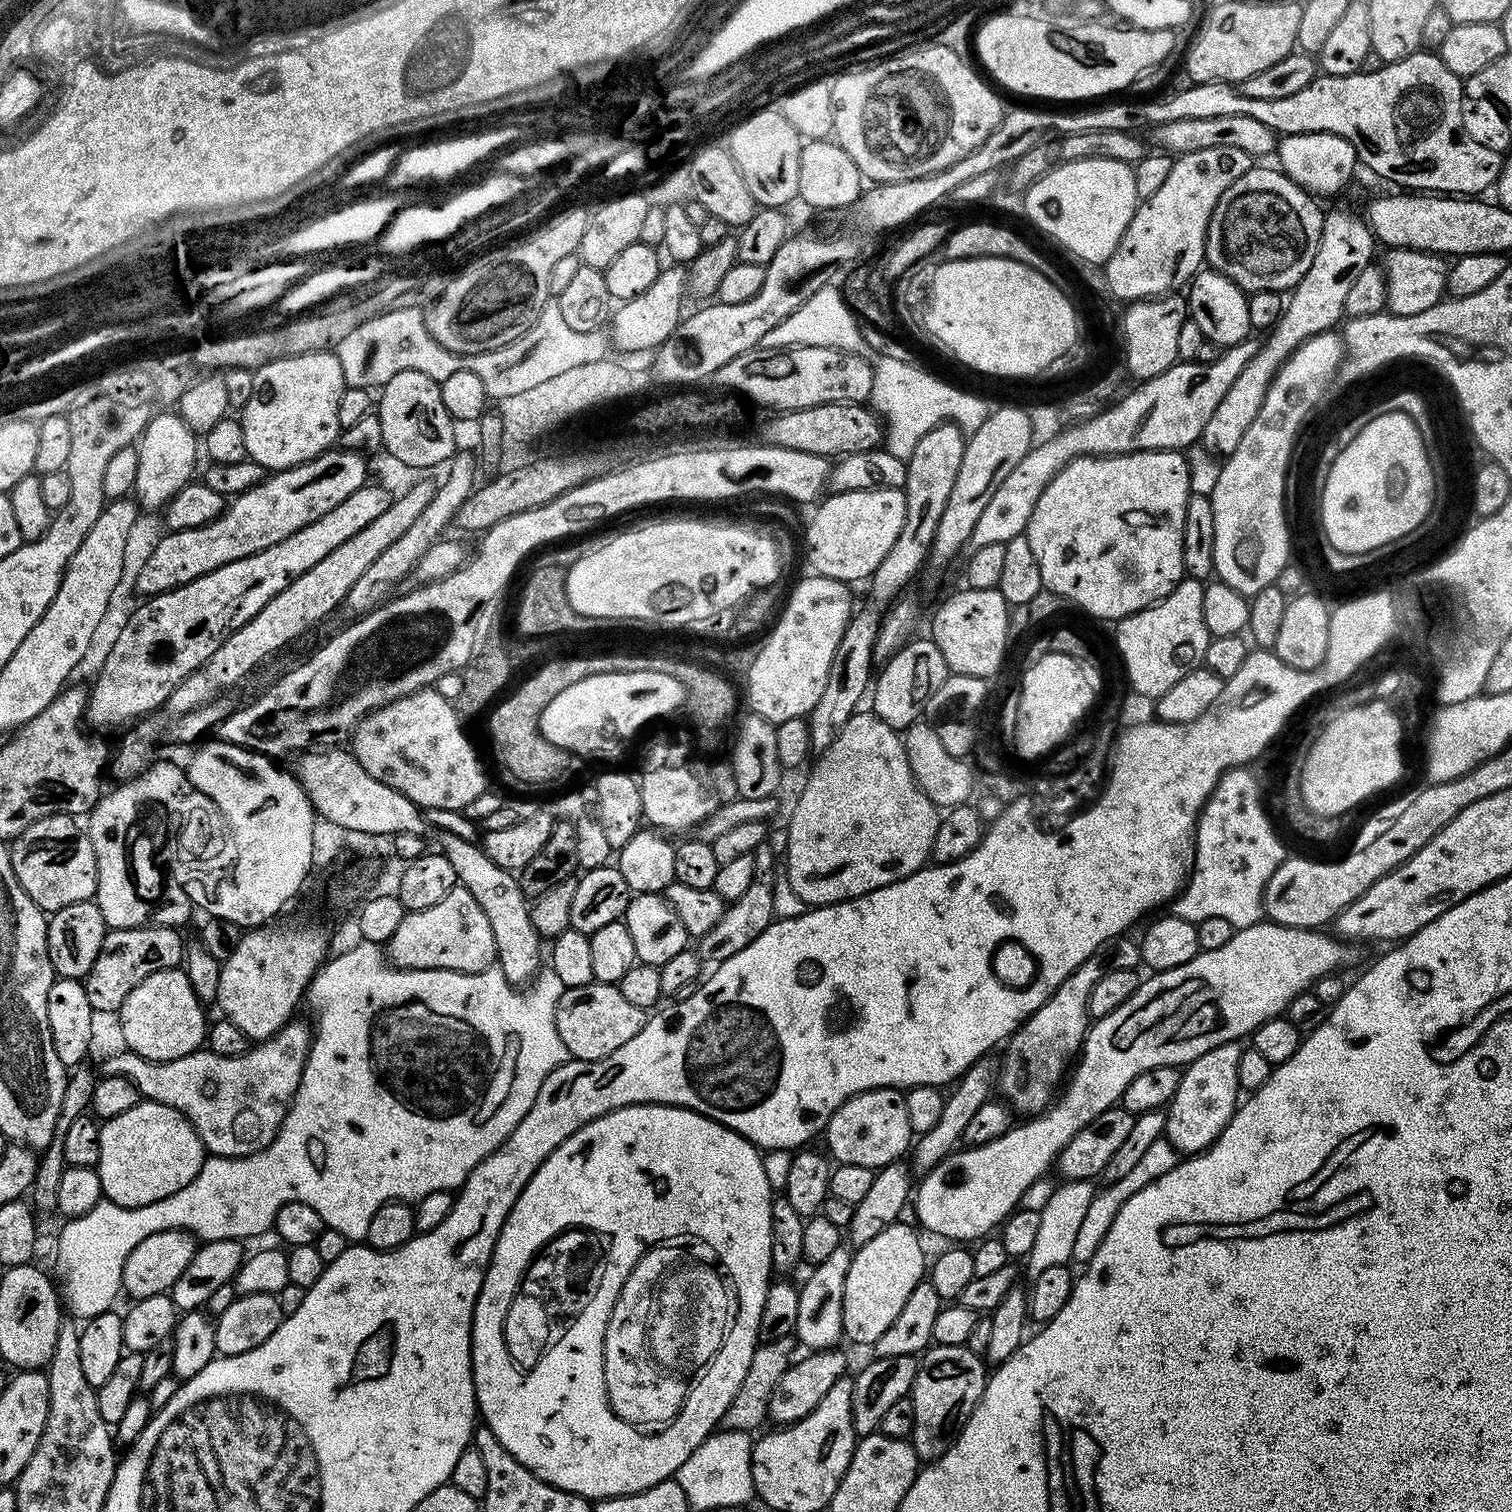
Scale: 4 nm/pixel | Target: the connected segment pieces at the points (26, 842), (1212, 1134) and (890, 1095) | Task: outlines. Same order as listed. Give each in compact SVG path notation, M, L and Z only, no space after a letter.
M47 816L22 830L10 844L14 874L26 894L45 914L53 914L71 903L91 901L96 895L96 855L87 831L74 816Z
M1239 1043L1223 1044L1214 1050L1206 1050L1206 1054L1183 1069L1184 1077L1179 1077L1175 1085L1175 1096L1166 1112L1166 1138L1177 1153L1199 1154L1205 1151L1231 1122L1238 1107L1236 1095L1242 1092L1238 1082L1238 1058L1241 1051Z
M875 1088L850 1097L833 1116L828 1117L828 1148L836 1164L866 1166L873 1170L897 1163L914 1140L906 1118L904 1092L895 1088Z

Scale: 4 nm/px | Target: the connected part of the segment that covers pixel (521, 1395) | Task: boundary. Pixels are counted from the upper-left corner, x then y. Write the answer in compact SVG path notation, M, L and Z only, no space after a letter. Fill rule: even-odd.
M635 1104L607 1112L602 1118L591 1120L582 1126L566 1142L562 1142L542 1162L542 1166L530 1178L522 1194L514 1202L510 1214L496 1239L488 1269L484 1271L484 1281L474 1306L472 1315L472 1381L476 1387L476 1406L483 1423L492 1431L494 1438L510 1450L510 1454L526 1470L530 1470L547 1484L553 1484L567 1492L579 1496L587 1496L589 1501L604 1500L607 1496L629 1496L635 1492L646 1490L658 1482L675 1477L682 1462L694 1454L694 1450L713 1432L717 1431L720 1419L726 1414L726 1406L734 1402L734 1394L738 1394L738 1386L742 1386L742 1378L746 1378L746 1370L750 1370L750 1358L754 1358L754 1350L759 1338L759 1322L762 1318L763 1303L773 1275L772 1259L770 1258L770 1206L774 1199L774 1189L767 1181L766 1171L763 1170L761 1153L756 1145L750 1143L744 1136L730 1130L725 1124L711 1120L688 1108L675 1108L669 1104ZM679 1236L689 1236L700 1244L705 1244L716 1255L715 1263L722 1269L726 1277L726 1288L734 1297L731 1305L731 1320L726 1331L722 1334L722 1342L718 1342L716 1352L712 1354L706 1368L700 1368L694 1378L690 1378L690 1392L682 1394L674 1414L666 1416L662 1422L657 1422L654 1430L635 1428L628 1421L618 1418L616 1410L606 1408L604 1391L609 1388L606 1383L606 1354L603 1345L606 1338L607 1323L614 1302L634 1266L642 1259L650 1248L676 1242ZM522 1268L556 1268L556 1270L572 1270L572 1272L610 1272L610 1274L572 1274L572 1276L556 1276L556 1278L518 1278Z

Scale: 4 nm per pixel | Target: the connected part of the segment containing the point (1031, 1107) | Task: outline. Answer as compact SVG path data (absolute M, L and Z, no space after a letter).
M1125 934L1107 940L1099 952L1086 958L1086 962L1082 962L1082 966L1078 966L1078 970L1074 970L1058 990L1054 990L1049 1000L1008 1037L1003 1049L1004 1061L998 1064L998 1088L1000 1084L1004 1091L1003 1099L1010 1102L1013 1109L1016 1107L1020 1112L1028 1112L1024 1114L1039 1114L1049 1107L1057 1091L1056 1083L1065 1079L1070 1065L1083 1049L1084 1037L1090 1027L1088 999L1090 990L1094 990L1094 982L1098 982L1104 972L1136 968L1141 963L1140 945L1130 937Z

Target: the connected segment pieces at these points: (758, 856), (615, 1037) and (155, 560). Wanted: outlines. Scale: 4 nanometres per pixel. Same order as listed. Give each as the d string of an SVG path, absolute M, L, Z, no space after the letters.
M769 846L755 848L754 856L754 877L750 882L749 889L742 898L733 901L724 912L724 917L720 919L705 936L699 937L698 946L694 951L701 961L715 966L726 958L738 954L738 950L746 950L758 934L762 934L774 920L773 914L773 882L776 880L777 865L774 866L774 852Z
M595 982L577 988L565 988L556 1007L558 1038L566 1046L569 1057L574 1060L601 1060L606 1054L614 1054L618 1046L630 1042L646 1019L645 1009L634 1006L614 984Z
M336 451L323 452L321 456L316 456L305 464L299 464L297 468L281 468L265 475L264 481L258 486L235 497L227 505L226 511L220 515L219 520L214 520L201 528L187 528L181 532L169 531L167 534L161 535L160 541L154 547L154 552L150 554L150 558L147 559L137 576L135 591L145 597L157 596L159 592L168 592L186 582L194 582L194 578L198 578L226 562L246 558L266 546L274 546L274 542L282 542L282 538L290 538L290 534L294 534L294 530L302 530L302 526L322 518L322 514L327 514L329 510L334 510L334 506L338 506L338 502L350 498L350 494L354 494L354 490L358 490L365 484L367 476L364 475L368 472L363 458L360 457L363 455L359 451Z

